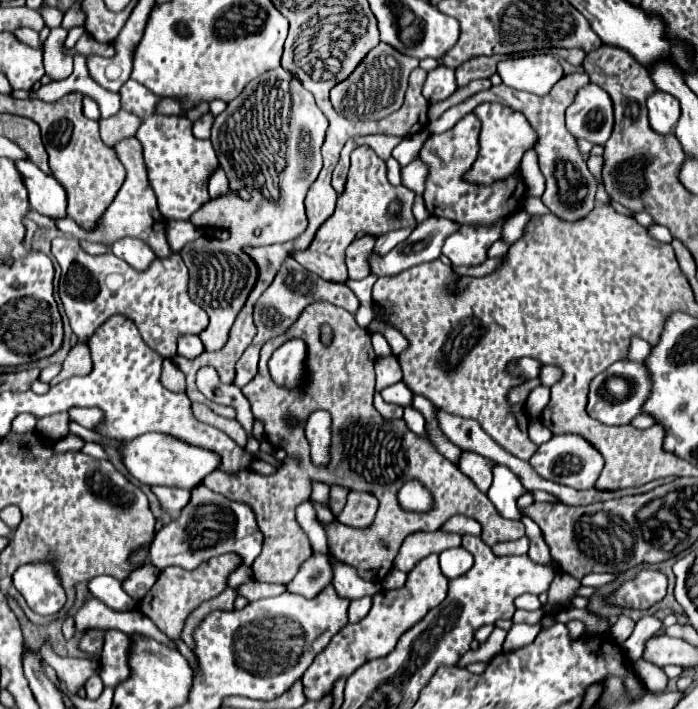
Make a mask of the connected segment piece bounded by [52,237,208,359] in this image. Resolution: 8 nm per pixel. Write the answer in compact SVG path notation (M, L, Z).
M58 237L52 241L52 255L62 267L60 277L60 299L64 303L64 309L70 317L72 331L76 333L80 343L88 343L88 339L96 333L96 327L104 325L106 319L112 315L124 315L138 327L144 343L152 347L156 353L160 353L166 359L172 359L178 351L178 337L182 335L200 335L208 327L208 315L188 297L188 269L180 257L180 253L170 255L168 259L154 259L152 265L146 271L134 271L118 259L112 253L106 255L90 255L86 253L76 239L70 237Z

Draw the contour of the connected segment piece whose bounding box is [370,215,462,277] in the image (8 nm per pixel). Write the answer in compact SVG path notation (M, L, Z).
M430 215L426 221L422 221L406 241L398 243L390 253L384 257L370 257L370 269L372 273L380 275L396 275L408 267L434 261L442 253L442 245L448 239L448 235L456 233L462 225L458 221L450 221L444 217Z

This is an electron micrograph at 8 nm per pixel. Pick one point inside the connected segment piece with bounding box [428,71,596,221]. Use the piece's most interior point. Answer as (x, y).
(570, 188)

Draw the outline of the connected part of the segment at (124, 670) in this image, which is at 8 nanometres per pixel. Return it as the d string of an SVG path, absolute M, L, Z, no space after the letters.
M108 629L104 635L104 647L100 657L100 679L104 687L118 687L130 677L130 643L132 637L118 629Z

